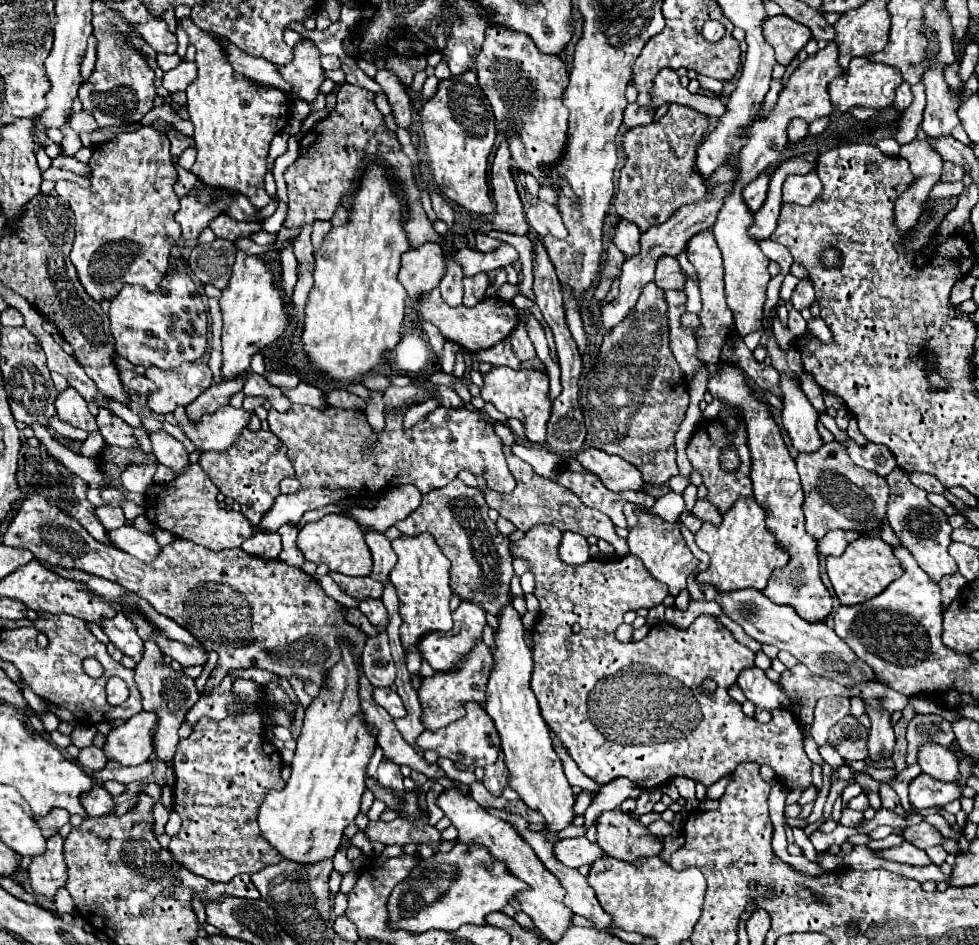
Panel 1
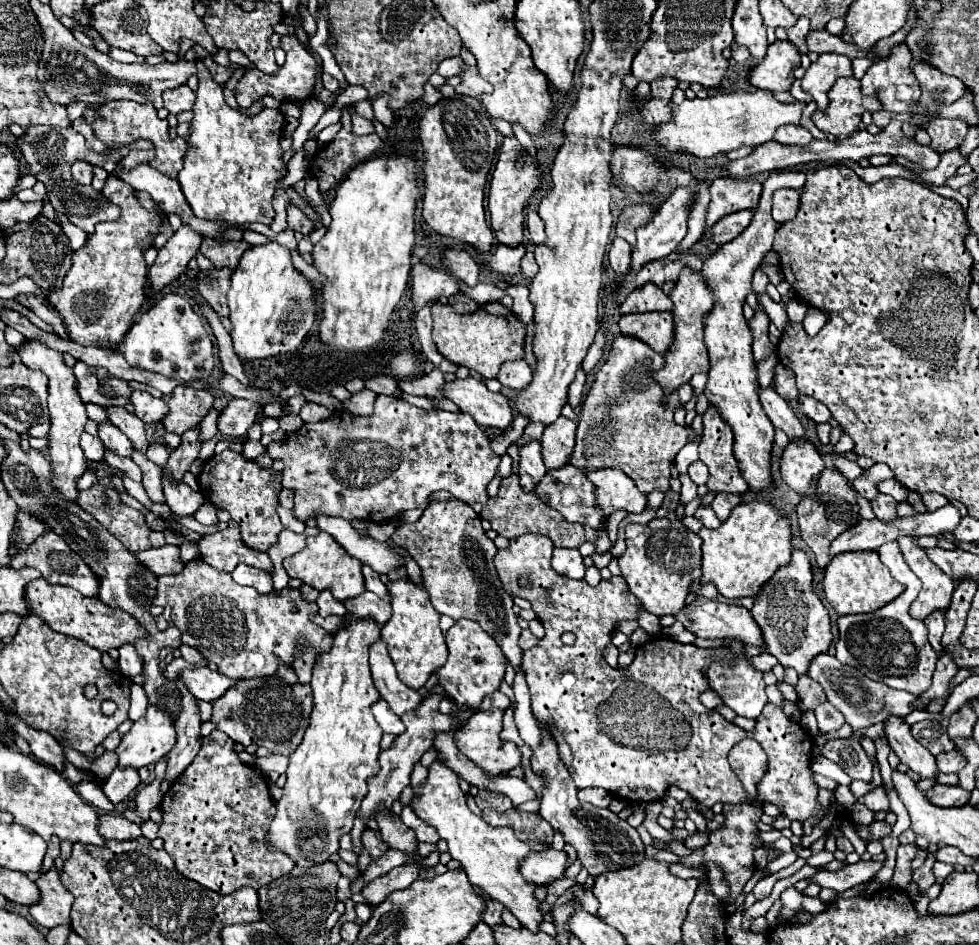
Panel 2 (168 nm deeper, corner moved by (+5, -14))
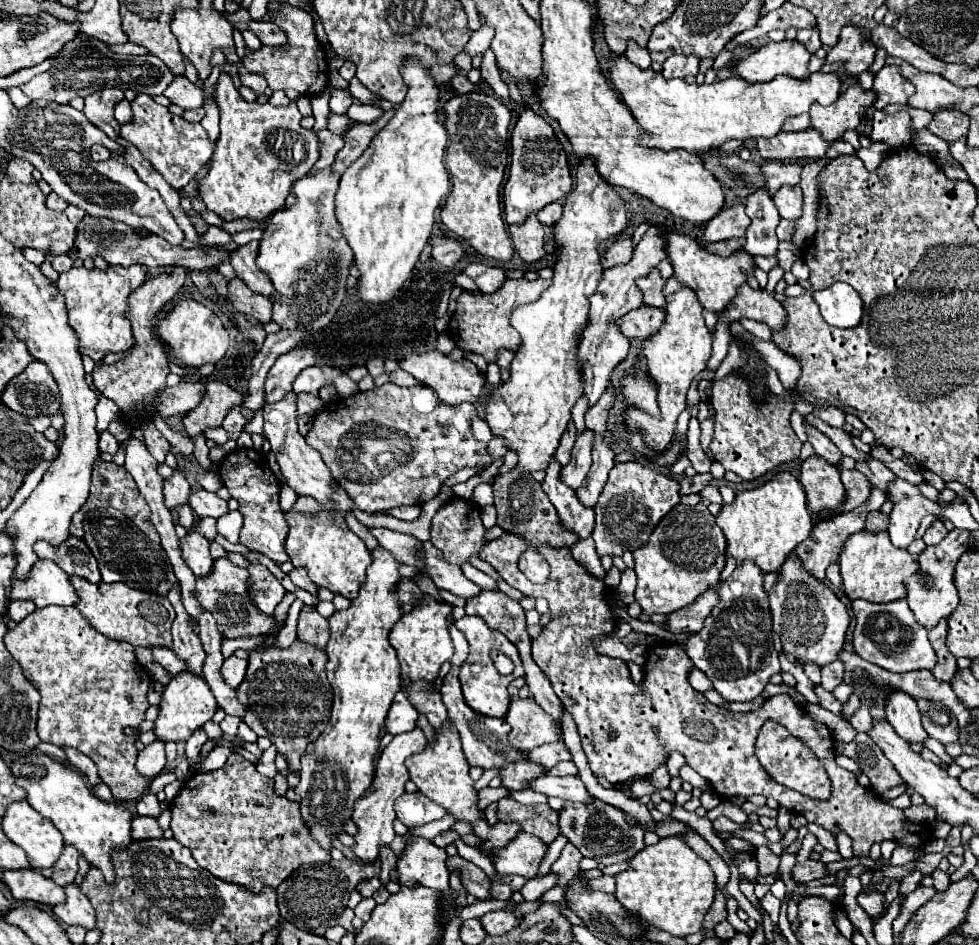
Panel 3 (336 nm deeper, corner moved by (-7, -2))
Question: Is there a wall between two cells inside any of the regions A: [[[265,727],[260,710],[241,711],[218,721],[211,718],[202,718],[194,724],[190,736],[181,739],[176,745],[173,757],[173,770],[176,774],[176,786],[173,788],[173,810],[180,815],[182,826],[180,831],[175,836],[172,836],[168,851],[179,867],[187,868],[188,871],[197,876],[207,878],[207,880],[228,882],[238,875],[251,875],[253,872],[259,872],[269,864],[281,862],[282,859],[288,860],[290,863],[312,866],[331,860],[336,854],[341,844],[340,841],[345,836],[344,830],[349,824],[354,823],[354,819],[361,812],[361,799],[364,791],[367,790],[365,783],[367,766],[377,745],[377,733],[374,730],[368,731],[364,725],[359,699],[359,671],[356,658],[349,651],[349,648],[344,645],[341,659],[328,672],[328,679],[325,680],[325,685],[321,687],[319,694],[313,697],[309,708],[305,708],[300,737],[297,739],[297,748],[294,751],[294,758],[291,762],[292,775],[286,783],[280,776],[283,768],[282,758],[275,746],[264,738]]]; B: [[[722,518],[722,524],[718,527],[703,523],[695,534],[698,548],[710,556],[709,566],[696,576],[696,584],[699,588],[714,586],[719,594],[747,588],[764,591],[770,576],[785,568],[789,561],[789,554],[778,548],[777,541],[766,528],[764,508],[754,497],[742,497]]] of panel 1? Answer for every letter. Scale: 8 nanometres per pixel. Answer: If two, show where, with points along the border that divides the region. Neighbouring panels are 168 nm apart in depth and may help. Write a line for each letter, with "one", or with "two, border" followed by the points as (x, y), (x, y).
A: two, border (285, 784), (279, 789), (272, 789), (264, 797), (256, 816), (258, 834), (282, 858)
B: one

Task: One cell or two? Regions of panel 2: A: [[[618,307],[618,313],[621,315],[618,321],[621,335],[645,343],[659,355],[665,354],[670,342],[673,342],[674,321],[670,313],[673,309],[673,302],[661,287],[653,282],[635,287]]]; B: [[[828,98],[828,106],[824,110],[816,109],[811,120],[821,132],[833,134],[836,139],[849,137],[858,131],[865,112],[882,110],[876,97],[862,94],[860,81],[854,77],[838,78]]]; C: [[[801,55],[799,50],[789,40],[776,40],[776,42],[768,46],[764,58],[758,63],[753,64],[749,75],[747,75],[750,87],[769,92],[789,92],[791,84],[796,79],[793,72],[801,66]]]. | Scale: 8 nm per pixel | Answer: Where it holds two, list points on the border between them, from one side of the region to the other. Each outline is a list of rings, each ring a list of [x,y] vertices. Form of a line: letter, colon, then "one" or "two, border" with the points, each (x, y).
A: two, border (669, 312), (631, 312), (621, 315)
B: one
C: one

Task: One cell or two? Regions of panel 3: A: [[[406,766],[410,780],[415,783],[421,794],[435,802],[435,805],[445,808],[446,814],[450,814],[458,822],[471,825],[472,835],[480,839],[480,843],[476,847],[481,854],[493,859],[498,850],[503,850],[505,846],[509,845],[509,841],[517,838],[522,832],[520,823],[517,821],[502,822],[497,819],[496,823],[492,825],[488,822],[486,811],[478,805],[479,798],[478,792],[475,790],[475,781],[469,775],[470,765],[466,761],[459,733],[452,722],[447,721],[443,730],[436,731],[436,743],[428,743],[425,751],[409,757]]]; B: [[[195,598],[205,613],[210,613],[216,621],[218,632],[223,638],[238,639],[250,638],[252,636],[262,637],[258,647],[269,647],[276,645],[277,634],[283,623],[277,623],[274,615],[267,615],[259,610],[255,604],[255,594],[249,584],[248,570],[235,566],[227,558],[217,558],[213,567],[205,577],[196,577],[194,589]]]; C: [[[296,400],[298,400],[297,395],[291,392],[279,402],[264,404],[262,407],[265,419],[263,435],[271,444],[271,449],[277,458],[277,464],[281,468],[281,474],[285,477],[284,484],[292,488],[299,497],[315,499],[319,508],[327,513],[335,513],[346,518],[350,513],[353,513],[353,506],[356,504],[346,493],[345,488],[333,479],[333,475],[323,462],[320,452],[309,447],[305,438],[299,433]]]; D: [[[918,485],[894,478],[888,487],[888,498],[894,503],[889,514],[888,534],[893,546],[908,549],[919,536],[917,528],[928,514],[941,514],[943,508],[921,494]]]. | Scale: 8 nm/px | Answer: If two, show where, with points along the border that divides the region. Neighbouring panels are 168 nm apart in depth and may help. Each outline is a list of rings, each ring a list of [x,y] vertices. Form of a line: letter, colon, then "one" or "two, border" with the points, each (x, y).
A: one
B: one
C: one
D: one

